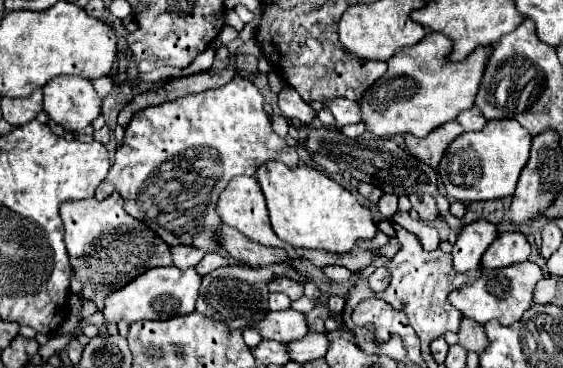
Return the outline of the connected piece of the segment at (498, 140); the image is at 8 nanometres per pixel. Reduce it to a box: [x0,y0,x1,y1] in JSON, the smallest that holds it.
[437,120,533,204]

